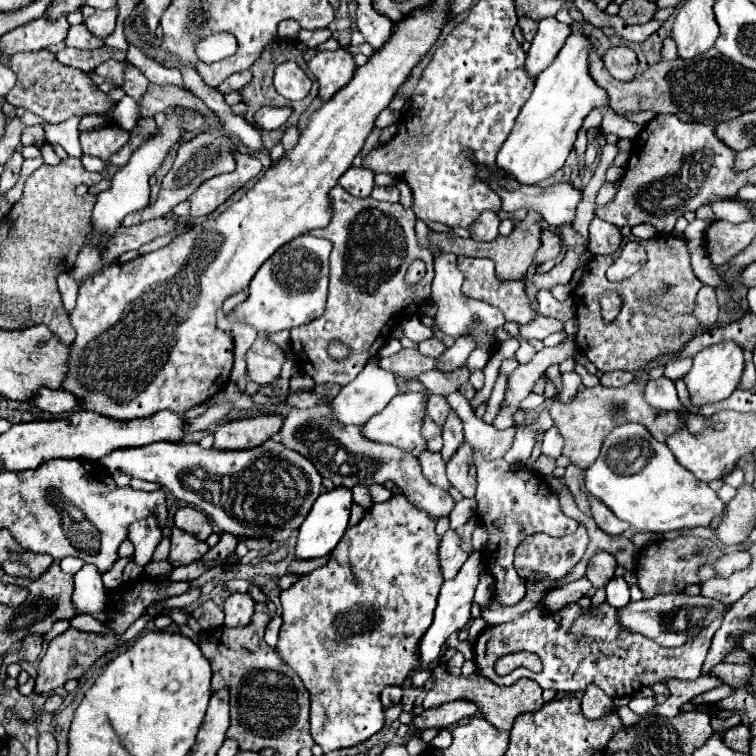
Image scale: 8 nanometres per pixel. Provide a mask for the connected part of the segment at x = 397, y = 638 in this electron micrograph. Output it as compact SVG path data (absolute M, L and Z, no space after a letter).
M394 495L384 503L372 505L362 521L346 531L324 567L302 575L292 587L280 593L284 623L276 647L284 663L300 675L310 691L310 733L324 753L354 747L378 733L384 727L380 691L386 685L404 683L412 667L416 667L416 643L432 623L442 587L440 567L436 563L440 537L434 533L434 525L436 523L428 519L424 511L412 507L404 495Z

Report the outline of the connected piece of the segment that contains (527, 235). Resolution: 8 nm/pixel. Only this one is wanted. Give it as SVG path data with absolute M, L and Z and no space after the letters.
M530 211L508 237L496 237L490 243L478 243L474 239L462 239L454 233L438 233L438 231L430 231L430 243L438 245L442 251L454 253L454 255L466 255L466 257L490 257L496 263L496 277L500 281L522 281L528 267L532 265L532 251L536 251L536 247L540 245L540 215L536 215L536 211Z

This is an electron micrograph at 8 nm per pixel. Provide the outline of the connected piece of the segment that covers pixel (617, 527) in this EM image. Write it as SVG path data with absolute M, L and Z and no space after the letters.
M588 495L590 499L590 507L592 507L592 519L596 521L598 529L602 529L608 535L622 535L630 525L616 519L616 515L612 515L612 511L608 511L608 507L604 507L604 503L592 499L592 495Z

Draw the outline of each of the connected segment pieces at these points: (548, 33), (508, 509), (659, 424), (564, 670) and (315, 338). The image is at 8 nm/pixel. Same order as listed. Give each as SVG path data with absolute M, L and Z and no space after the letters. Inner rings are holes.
M548 17L544 21L540 21L538 33L532 39L532 45L526 53L526 63L524 63L524 71L536 79L538 73L542 73L558 55L558 51L562 49L562 45L566 43L566 37L572 33L572 29L560 21L556 21L554 17Z
M474 453L474 465L478 471L476 517L478 523L484 525L488 531L488 543L482 549L482 555L488 571L494 577L494 599L498 599L502 605L516 605L518 601L524 599L522 597L524 593L518 591L520 577L516 575L516 569L512 565L518 543L524 537L540 531L552 537L562 537L574 533L578 523L562 513L558 495L550 489L546 479L530 471L526 465L510 465L506 461L486 461L480 459L478 453Z
M640 373L640 375L636 375L634 381L630 381L624 387L618 387L618 389L610 389L610 387L602 387L602 385L596 385L592 389L582 389L576 393L576 397L568 405L554 399L550 405L550 415L556 421L560 435L566 439L562 453L566 457L570 457L570 461L574 465L584 469L584 467L588 467L588 463L592 463L592 459L596 459L606 435L618 425L624 425L628 421L640 423L654 435L656 441L666 441L672 433L684 429L686 421L678 411L660 411L660 409L650 407L644 401L644 387L648 381L650 381L650 375Z
M568 603L560 611L550 615L538 609L540 607L526 611L516 621L486 627L478 635L478 639L474 641L474 663L480 675L498 685L504 685L504 677L496 675L494 671L496 659L524 649L534 651L542 659L542 673L524 673L524 677L534 679L542 689L574 693L584 691L588 683L596 683L612 699L632 697L640 687L652 687L654 683L668 683L670 679L698 679L704 655L708 653L708 643L722 623L722 617L716 617L708 627L704 627L704 631L688 639L682 647L666 649L644 635L632 635L630 631L624 631L624 627L614 621L614 607L608 607L608 603L596 607L596 613L600 613L600 617L594 617L592 611L580 609L576 603ZM586 657L590 657L590 669L580 671L578 667Z
M332 187L328 193L332 203L332 219L322 229L312 229L310 235L324 237L334 243L330 255L330 285L328 305L322 317L294 327L290 331L292 351L300 371L310 375L314 383L350 383L370 357L386 343L394 325L414 315L430 299L432 281L432 251L418 243L414 233L416 215L400 203L384 203L372 197L358 199L348 195L342 187ZM422 259L426 264L424 281L408 285L404 281L406 269L412 261ZM340 339L352 349L352 357L332 361L326 353L328 341Z

